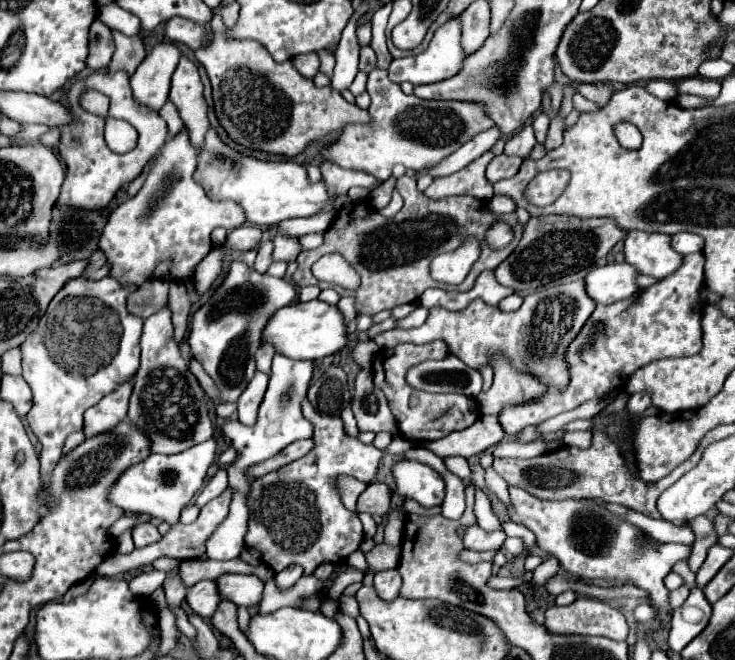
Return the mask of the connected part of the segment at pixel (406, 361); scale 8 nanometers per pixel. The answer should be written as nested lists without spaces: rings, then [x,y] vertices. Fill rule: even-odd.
[[[434,340],[420,346],[406,342],[406,344],[398,344],[396,348],[382,348],[372,362],[374,386],[380,388],[388,400],[392,400],[390,408],[398,420],[400,432],[404,434],[404,438],[412,442],[422,442],[422,440],[430,442],[430,440],[444,438],[454,430],[466,430],[480,416],[478,404],[472,398],[466,398],[462,394],[424,394],[422,390],[414,390],[412,386],[406,384],[404,376],[412,364],[418,364],[422,360],[442,360],[448,354],[450,350],[444,340]],[[412,394],[414,394],[414,400],[412,400]]]

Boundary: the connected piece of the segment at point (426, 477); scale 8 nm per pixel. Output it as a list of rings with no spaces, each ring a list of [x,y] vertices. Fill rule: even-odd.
[[[402,460],[392,466],[396,494],[402,500],[416,500],[424,508],[440,506],[446,494],[446,484],[430,466]]]

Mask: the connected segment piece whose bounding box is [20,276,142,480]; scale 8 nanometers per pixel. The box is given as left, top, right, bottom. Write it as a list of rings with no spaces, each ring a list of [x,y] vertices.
[[[110,276],[98,282],[70,280],[52,298],[38,328],[20,346],[22,376],[34,396],[26,420],[42,444],[40,474],[44,480],[60,460],[64,440],[82,428],[82,414],[118,384],[132,380],[140,366],[142,320],[126,310],[126,296],[132,290],[136,288],[122,288]]]

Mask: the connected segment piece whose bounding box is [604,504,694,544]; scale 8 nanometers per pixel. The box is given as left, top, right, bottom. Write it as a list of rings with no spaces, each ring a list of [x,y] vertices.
[[[604,504],[604,508],[608,512],[614,512],[616,516],[624,516],[626,520],[630,520],[630,524],[642,528],[648,536],[652,536],[658,542],[680,542],[680,544],[692,544],[694,542],[694,534],[690,528],[666,524],[666,520],[652,520],[644,514],[638,514],[630,508],[618,506],[618,504]]]

